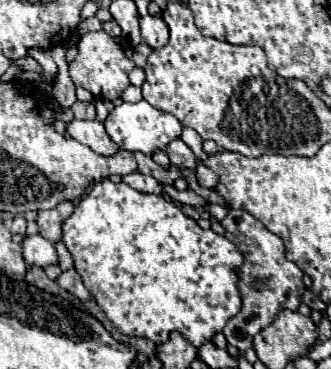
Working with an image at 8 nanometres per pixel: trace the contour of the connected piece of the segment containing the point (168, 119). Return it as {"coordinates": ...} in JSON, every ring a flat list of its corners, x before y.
{"coordinates":[[141,100,137,104,129,104,129,102,123,102,121,106,117,106,105,120,105,128,107,128,107,134,109,138,119,146,119,148,125,148,125,150,131,150,131,152,143,152,147,156,151,156,153,150,161,148,165,150,165,146,173,140,173,138,179,138,181,136,181,124,175,116,163,112,163,110,157,110,155,106,151,106,149,102]]}

